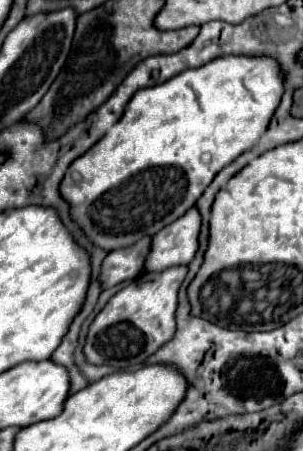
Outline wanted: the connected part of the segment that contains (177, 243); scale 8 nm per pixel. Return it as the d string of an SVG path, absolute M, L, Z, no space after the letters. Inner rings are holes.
M193 207L185 217L179 217L153 237L153 251L147 257L145 271L163 271L173 265L191 263L199 251L199 231L201 213Z

